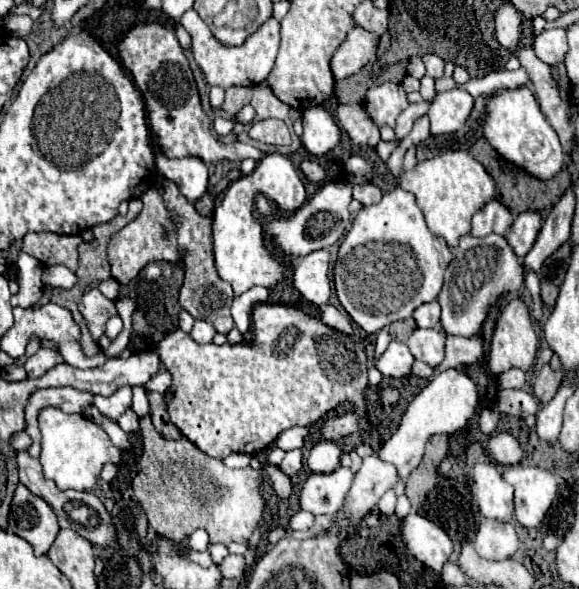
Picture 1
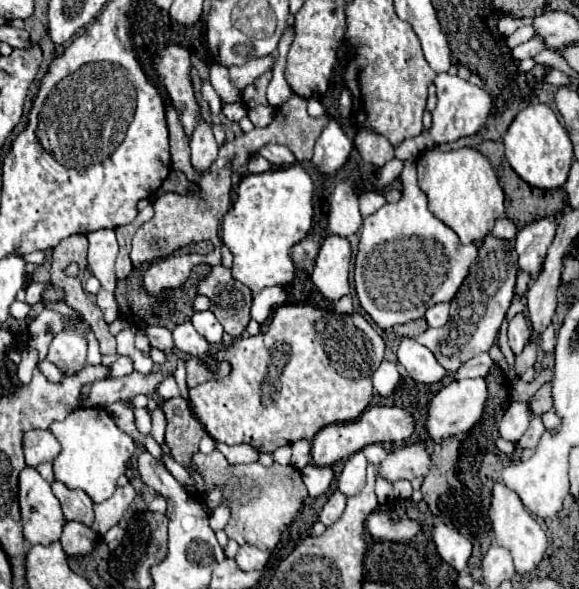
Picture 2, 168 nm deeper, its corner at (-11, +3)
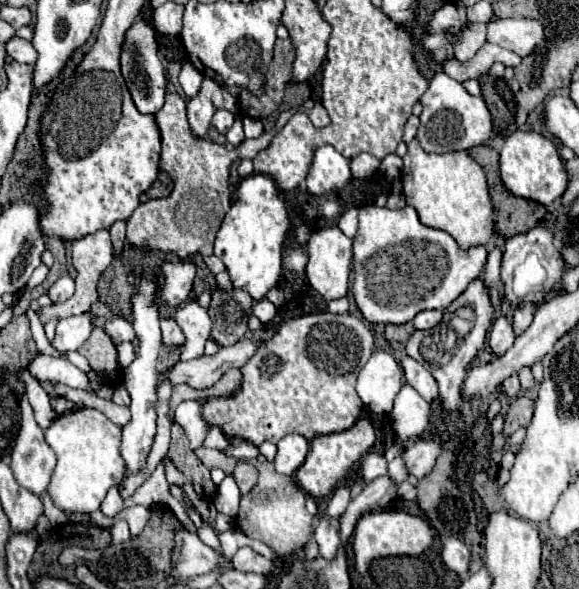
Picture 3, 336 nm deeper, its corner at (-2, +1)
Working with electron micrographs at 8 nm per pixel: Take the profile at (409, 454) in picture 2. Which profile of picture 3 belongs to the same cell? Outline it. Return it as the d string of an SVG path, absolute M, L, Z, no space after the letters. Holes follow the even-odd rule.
M420 440L412 448L404 450L404 460L408 466L408 472L416 478L424 478L432 472L436 458L442 454L442 444L436 440Z

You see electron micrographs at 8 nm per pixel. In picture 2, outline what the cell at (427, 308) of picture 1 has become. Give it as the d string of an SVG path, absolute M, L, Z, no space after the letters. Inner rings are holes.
M445 302L445 304L435 304L435 306L431 306L431 308L427 310L427 314L425 314L425 320L427 320L429 326L435 326L435 328L445 326L447 320L449 320L449 304Z

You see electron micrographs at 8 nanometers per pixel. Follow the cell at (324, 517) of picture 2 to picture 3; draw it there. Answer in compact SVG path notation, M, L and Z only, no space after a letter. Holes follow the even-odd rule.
M320 520L314 530L314 540L318 542L320 556L326 560L334 560L338 546L340 546L340 536L338 536L334 524L328 520Z

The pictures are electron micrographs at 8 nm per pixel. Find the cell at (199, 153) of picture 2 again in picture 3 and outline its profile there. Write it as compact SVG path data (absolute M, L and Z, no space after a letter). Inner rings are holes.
M204 78L198 94L186 102L186 110L188 110L188 122L190 122L192 132L196 136L204 138L210 128L210 120L212 120L214 112L228 110L228 112L236 114L238 100L226 88L218 86L212 78Z

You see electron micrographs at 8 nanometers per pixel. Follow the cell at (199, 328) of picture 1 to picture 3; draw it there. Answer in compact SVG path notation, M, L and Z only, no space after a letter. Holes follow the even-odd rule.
M192 300L176 308L174 320L178 322L178 326L186 336L180 360L200 358L204 354L204 344L210 338L210 328L212 328L208 312L196 300Z

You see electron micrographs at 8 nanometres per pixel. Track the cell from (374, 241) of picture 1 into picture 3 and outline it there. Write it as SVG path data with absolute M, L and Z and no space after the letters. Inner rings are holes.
M378 206L360 208L360 228L354 238L354 298L368 322L382 324L406 324L422 310L446 310L472 280L482 276L486 266L488 250L484 246L476 246L470 250L462 250L456 240L436 228L428 228L418 220L418 214L412 206L402 210L388 210Z

